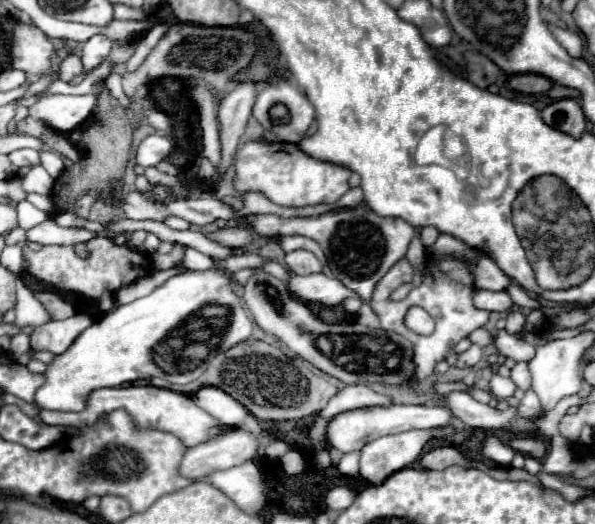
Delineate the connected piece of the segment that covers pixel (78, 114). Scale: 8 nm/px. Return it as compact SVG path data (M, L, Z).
M44 96L32 108L30 116L42 120L46 126L68 132L82 124L96 106L96 96Z

